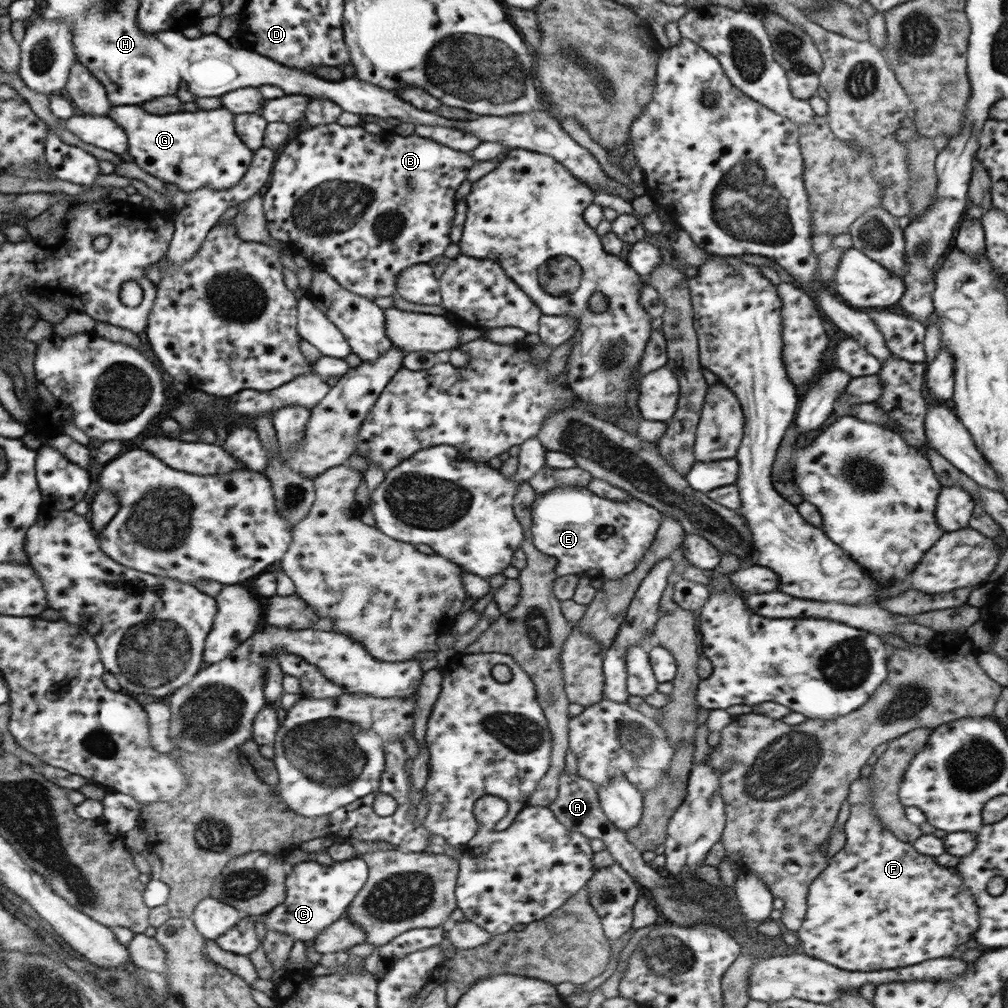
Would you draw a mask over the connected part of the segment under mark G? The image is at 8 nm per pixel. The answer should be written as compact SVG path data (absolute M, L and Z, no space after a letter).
M113 105L112 108L107 112L107 116L114 119L116 124L123 126L124 132L127 134L128 139L128 154L134 159L135 164L147 174L154 176L156 179L160 179L164 183L171 183L176 185L178 189L185 193L190 193L194 190L200 190L200 188L210 188L216 192L224 192L230 191L234 187L237 187L239 183L241 183L242 178L245 177L246 172L249 171L249 168L253 165L253 160L255 159L255 151L251 149L249 145L245 144L245 141L241 139L237 135L236 129L236 116L230 112L227 108L222 106L218 107L217 109L211 110L198 110L198 111L182 111L182 112L174 112L174 113L166 113L164 116L158 116L158 113L149 113L146 112L140 105L122 105L116 106Z

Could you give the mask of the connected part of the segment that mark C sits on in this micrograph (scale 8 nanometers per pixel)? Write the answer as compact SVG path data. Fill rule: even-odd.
M359 856L330 866L310 860L297 863L293 866L292 873L285 878L287 893L284 902L273 908L262 923L268 931L282 931L304 943L314 940L319 932L345 914L368 875L369 866Z

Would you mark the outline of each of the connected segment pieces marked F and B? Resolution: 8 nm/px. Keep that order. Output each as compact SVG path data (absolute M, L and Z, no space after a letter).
M862 777L856 779L849 789L849 802L851 804L851 813L843 829L846 835L846 843L841 851L834 855L828 863L828 866L819 873L812 881L807 896L807 911L802 926L797 930L797 938L801 940L800 951L808 956L823 960L836 968L848 970L850 972L860 971L879 971L890 970L905 966L914 966L925 960L933 958L951 957L957 953L960 944L966 944L972 939L976 931L980 928L978 920L978 905L971 890L965 887L959 870L956 867L941 867L936 863L934 857L919 853L911 843L898 840L889 830L883 828L879 818L873 808L873 798L871 798L871 786L869 778Z
M338 123L312 127L312 129L300 133L295 139L289 141L287 147L282 150L278 159L274 162L270 186L262 197L266 228L268 228L268 234L274 240L284 243L292 252L307 257L310 263L333 276L334 280L337 280L338 284L342 285L345 290L371 301L378 297L389 297L396 293L395 284L397 283L398 273L415 264L430 262L432 258L436 258L440 254L443 255L444 250L450 246L450 229L452 228L457 205L455 202L456 192L467 179L467 175L475 163L476 160L472 157L471 152L460 152L448 148L444 144L432 139L422 138L415 133L402 136L394 130L384 130L381 134L374 135L366 132L363 125L347 127Z

